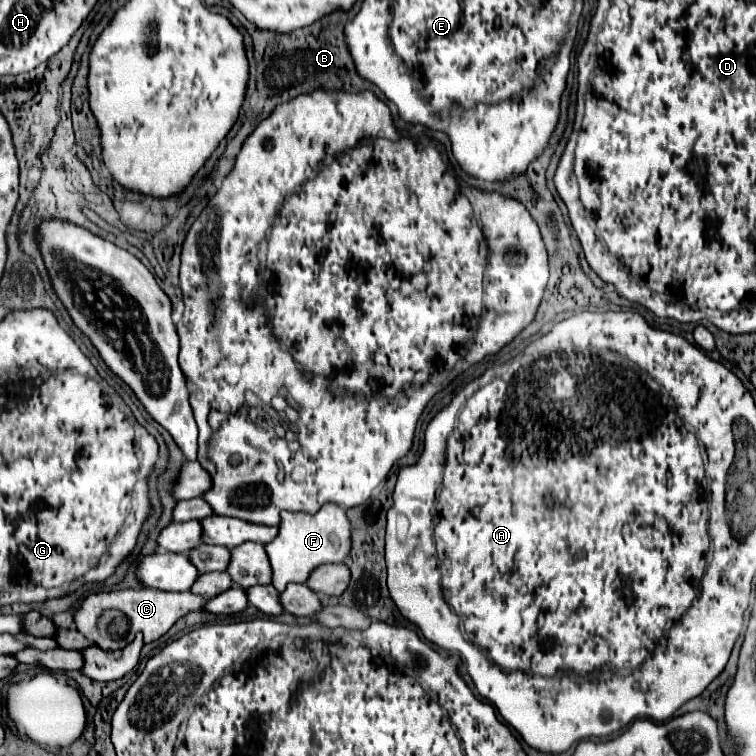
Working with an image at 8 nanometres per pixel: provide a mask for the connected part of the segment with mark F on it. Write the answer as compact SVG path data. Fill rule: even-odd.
M324 503L324 507L310 515L304 511L282 513L280 535L268 543L268 557L272 563L272 585L282 593L288 583L306 583L310 573L324 563L342 563L352 549L352 527L346 511L336 503Z

